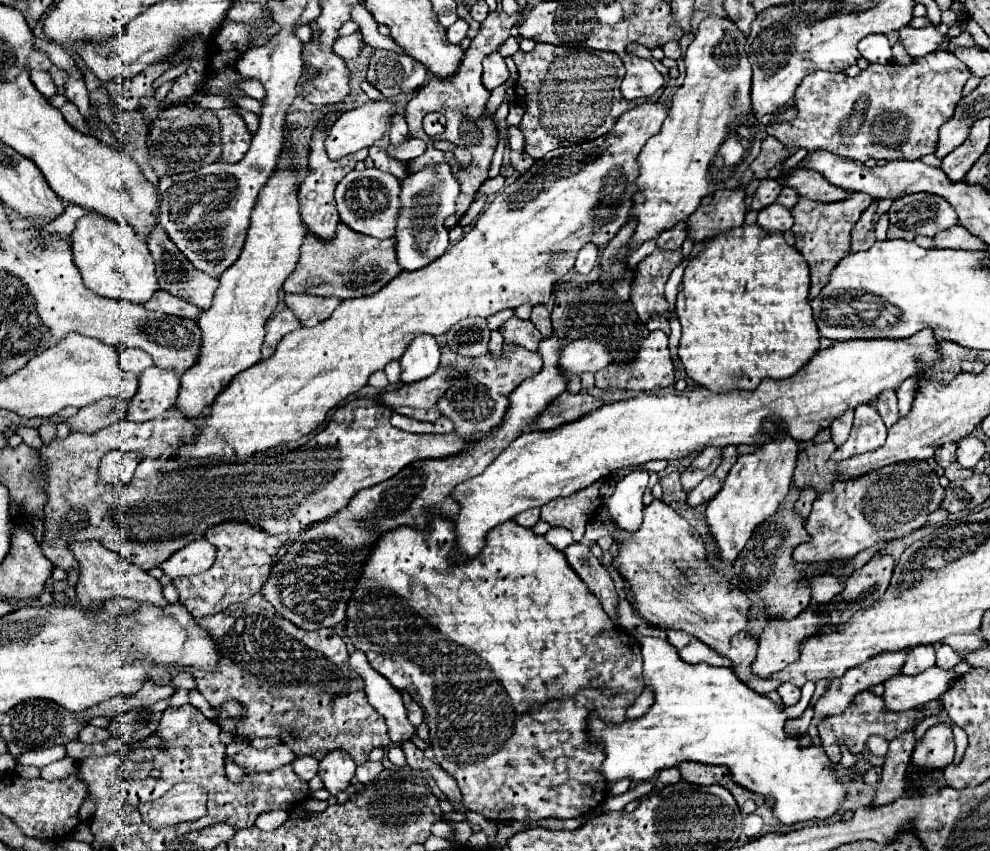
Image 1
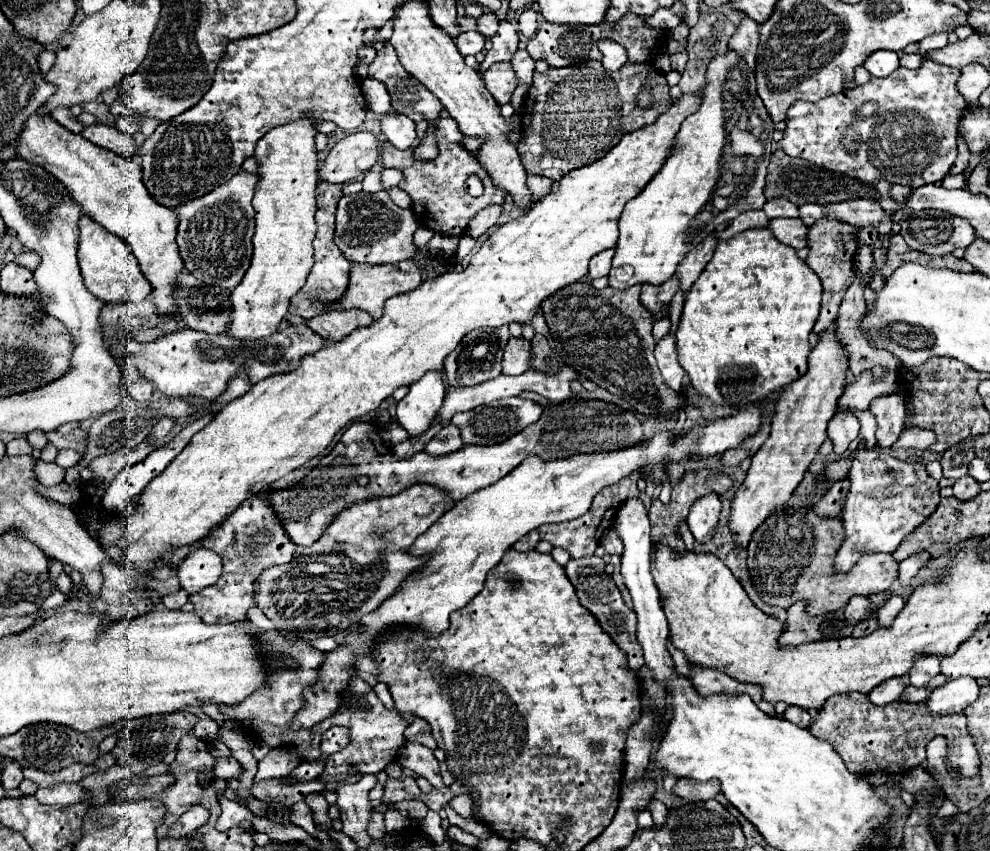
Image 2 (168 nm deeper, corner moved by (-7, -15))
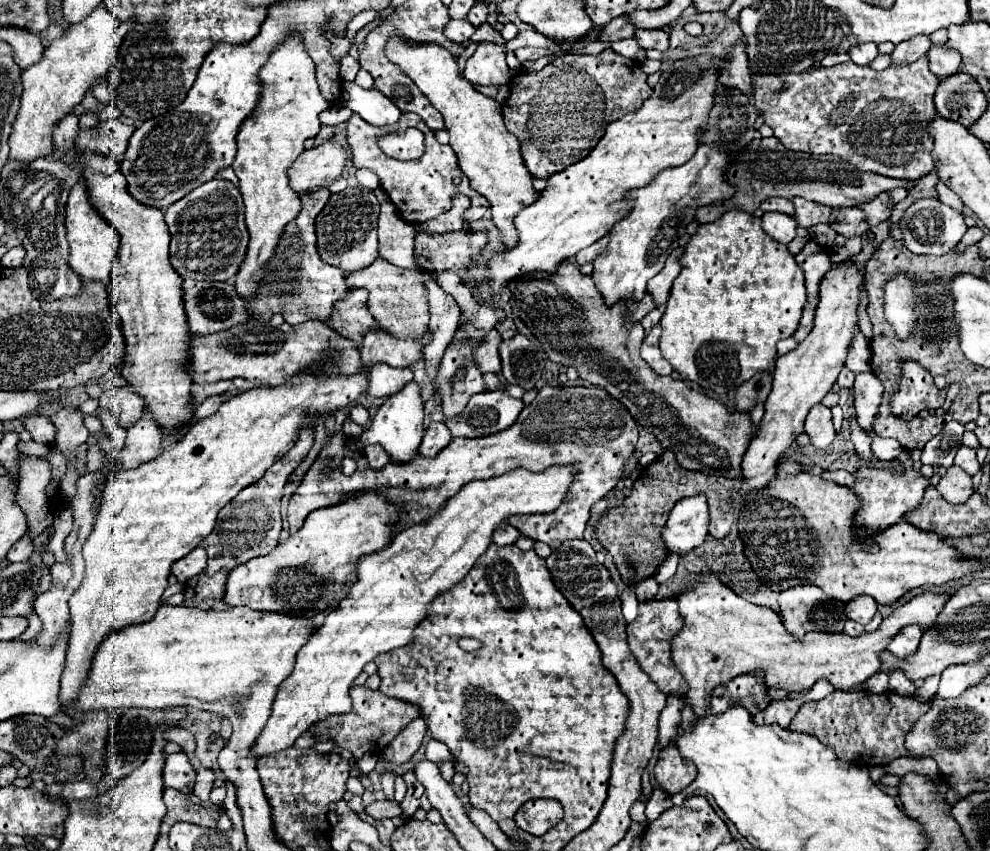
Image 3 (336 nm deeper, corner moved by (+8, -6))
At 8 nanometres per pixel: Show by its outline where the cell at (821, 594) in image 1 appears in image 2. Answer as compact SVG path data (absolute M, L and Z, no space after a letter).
M852 596L848 600L846 608L844 608L844 616L846 616L846 620L850 624L856 624L856 622L868 618L872 614L872 610L874 610L874 604L870 602L870 598L866 598L866 596Z

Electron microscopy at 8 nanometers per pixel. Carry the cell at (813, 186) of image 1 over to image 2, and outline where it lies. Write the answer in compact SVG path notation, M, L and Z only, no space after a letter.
M852 198L844 202L830 202L822 206L828 220L840 220L854 226L874 226L880 234L890 234L892 218L884 214L880 204L870 198Z

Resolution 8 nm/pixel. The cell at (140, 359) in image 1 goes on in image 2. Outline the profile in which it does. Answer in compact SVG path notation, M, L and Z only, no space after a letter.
M140 376L136 382L132 382L130 384L130 388L128 388L128 396L132 398L132 400L150 400L150 396L152 396L152 392L154 392L154 386L152 386L152 382L150 380L146 380L144 376Z

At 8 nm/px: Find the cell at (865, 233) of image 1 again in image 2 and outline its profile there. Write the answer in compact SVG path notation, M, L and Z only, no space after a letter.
M862 244L856 252L856 276L854 276L854 282L850 284L848 292L844 294L844 300L840 304L840 310L838 310L838 318L834 320L834 328L836 328L836 336L838 340L842 342L842 348L846 346L846 352L848 352L848 364L850 364L850 370L854 376L858 376L862 370L866 368L874 368L874 366L882 366L886 370L898 370L900 368L900 362L898 358L888 352L888 350L876 350L868 344L866 336L862 334L860 330L860 318L864 316L864 310L866 310L866 300L864 300L864 288L866 288L866 278L870 274L870 270L874 268L874 258L872 258L872 248L868 244Z

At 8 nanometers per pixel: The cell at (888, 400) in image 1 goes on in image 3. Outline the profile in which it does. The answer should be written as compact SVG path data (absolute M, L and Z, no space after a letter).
M857 373L855 375L855 383L853 383L853 395L855 395L855 415L857 415L857 423L861 429L871 431L873 427L873 419L877 415L879 403L881 403L881 395L883 395L883 387L881 381L871 373Z

